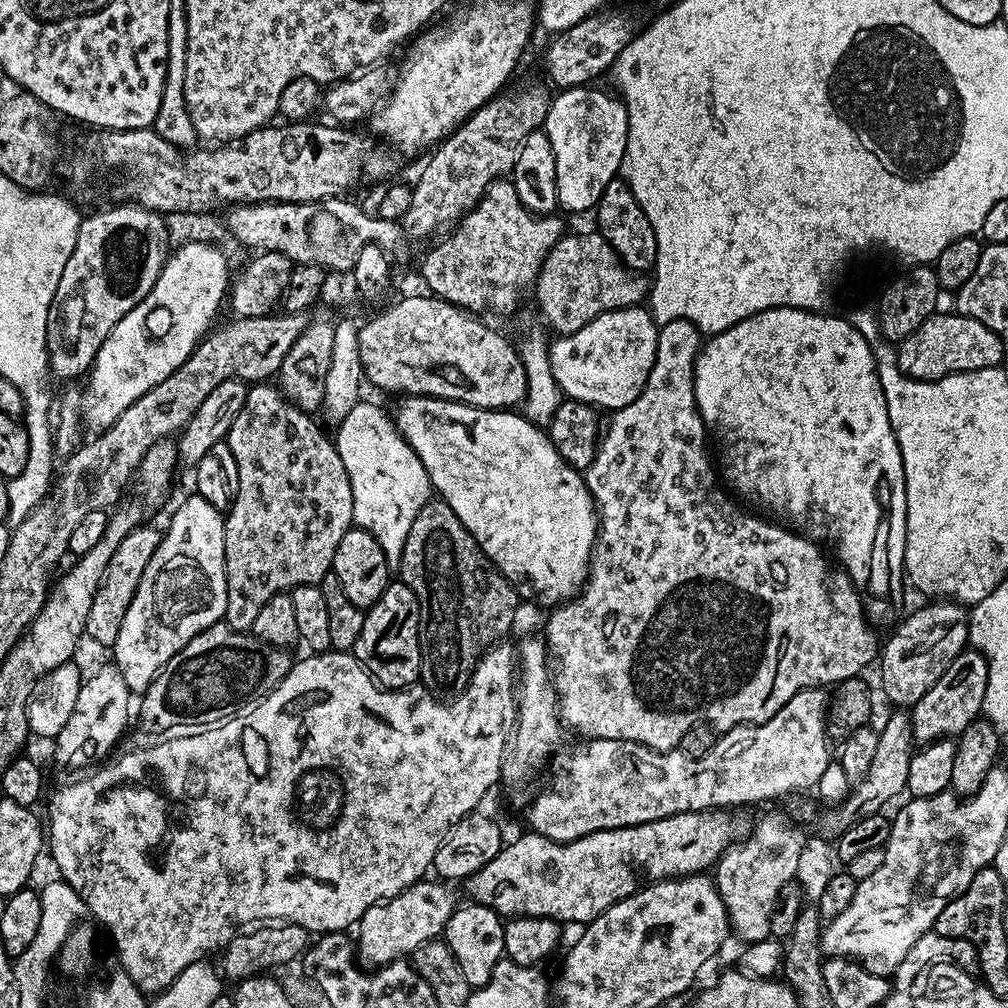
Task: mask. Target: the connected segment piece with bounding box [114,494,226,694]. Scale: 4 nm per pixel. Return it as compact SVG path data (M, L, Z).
M191 494L176 508L168 529L163 529L158 550L154 550L154 558L146 566L142 574L142 582L138 582L138 590L134 594L134 602L130 602L130 610L126 610L126 618L122 618L122 630L118 630L118 638L114 645L114 663L122 672L126 686L132 694L143 694L156 681L161 672L189 642L211 624L221 623L226 610L226 570L224 569L224 517L219 508L210 506L206 498Z

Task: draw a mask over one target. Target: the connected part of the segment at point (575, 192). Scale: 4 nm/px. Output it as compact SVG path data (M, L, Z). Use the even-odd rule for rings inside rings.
M600 86L566 88L553 95L544 119L542 131L550 138L554 162L558 162L558 205L568 212L591 213L602 198L602 190L617 179L626 154L628 111L624 101L596 87Z

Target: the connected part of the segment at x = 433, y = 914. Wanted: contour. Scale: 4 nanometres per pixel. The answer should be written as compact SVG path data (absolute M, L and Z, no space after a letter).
M425 878L384 903L370 906L370 910L362 914L354 932L359 959L375 966L393 964L396 960L411 957L418 946L443 937L446 922L450 922L452 913L458 907L458 899L448 888L451 887L439 879Z

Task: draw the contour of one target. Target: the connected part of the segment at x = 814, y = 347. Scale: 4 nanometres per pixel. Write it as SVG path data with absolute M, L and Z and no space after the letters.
M771 308L754 314L750 322L738 322L734 326L730 326L730 330L722 330L715 335L709 335L702 344L702 394L697 395L696 405L705 425L724 439L720 444L718 464L721 469L723 469L722 467L728 468L728 480L733 484L731 491L745 505L753 504L753 506L748 506L753 509L761 508L761 510L756 509L761 513L772 512L776 508L777 514L781 516L779 519L782 521L783 527L793 532L804 533L808 539L815 540L821 545L829 544L832 548L840 548L835 559L838 561L839 567L847 572L854 587L859 590L860 599L864 601L864 611L868 623L877 630L883 630L887 624L895 625L901 619L900 603L904 600L904 584L906 588L904 575L904 459L896 447L895 427L888 425L888 397L880 394L882 382L880 381L880 370L874 366L873 349L866 346L864 336L861 332L857 332L852 323L840 324L838 317L823 316L824 314L820 310L810 314L809 309L806 308Z

